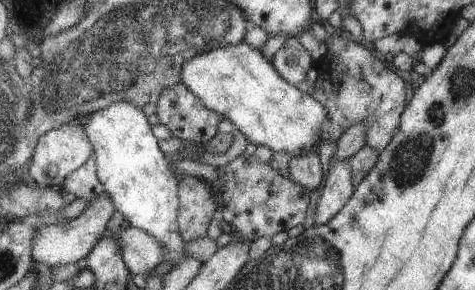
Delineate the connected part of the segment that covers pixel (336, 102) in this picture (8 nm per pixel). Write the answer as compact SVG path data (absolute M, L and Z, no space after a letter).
M343 32L332 36L327 35L326 51L316 62L315 69L318 76L313 85L313 91L310 94L315 101L318 101L325 107L329 114L329 123L322 129L321 139L327 142L336 142L342 133L353 124L362 122L366 127L364 143L380 152L387 144L389 139L398 129L401 115L406 109L405 95L403 95L403 81L387 67L387 63L380 59L375 59L361 43L355 43L355 39L347 36Z

